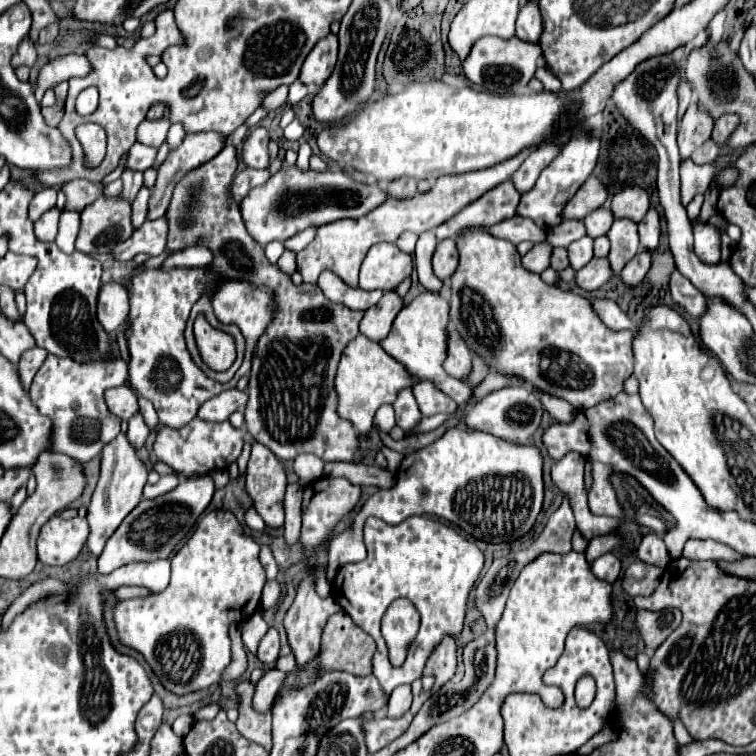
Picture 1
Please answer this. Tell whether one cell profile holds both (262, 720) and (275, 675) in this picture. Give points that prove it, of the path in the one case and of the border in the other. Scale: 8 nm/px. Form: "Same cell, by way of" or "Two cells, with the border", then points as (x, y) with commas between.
Two cells, with the border (256, 685), (252, 705), (260, 713), (266, 713), (270, 709), (276, 693), (281, 692)

